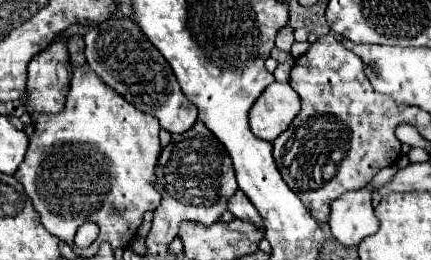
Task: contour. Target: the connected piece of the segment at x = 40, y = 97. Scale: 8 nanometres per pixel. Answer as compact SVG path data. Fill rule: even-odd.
M61 37L57 41L53 41L47 49L43 49L41 53L37 53L31 61L29 61L29 79L27 79L27 101L25 101L25 109L29 113L59 113L63 111L65 105L65 97L69 93L69 81L73 77L71 71L71 63L69 63L69 51L67 51L67 37Z

